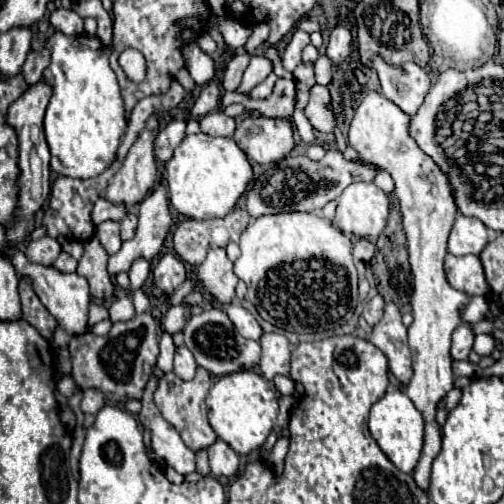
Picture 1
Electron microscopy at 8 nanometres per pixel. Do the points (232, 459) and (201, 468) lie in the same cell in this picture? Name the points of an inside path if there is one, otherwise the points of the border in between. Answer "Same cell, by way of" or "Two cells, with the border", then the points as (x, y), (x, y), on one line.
Two cells, with the border (206, 449), (209, 456), (211, 475)

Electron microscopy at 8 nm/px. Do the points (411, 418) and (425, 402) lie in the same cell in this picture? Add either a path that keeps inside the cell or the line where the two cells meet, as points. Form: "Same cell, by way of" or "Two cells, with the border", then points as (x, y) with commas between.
Two cells, with the border (405, 391), (408, 398), (412, 400), (414, 406), (424, 417), (423, 450), (420, 461), (416, 464), (413, 473)

